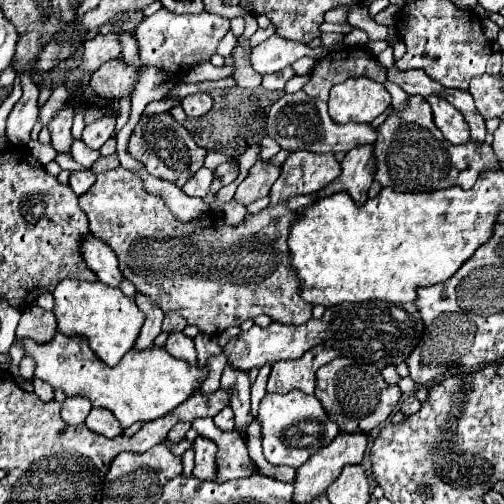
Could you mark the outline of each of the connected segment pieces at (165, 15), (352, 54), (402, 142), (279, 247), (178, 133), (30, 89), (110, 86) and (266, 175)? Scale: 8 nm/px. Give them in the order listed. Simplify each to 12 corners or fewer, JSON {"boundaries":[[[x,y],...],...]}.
{"boundaries":[[[217,14],[145,18],[135,38],[145,64],[173,76],[207,62],[229,32]],[[345,46],[315,62],[303,92],[327,100],[335,84],[385,70],[363,46]],[[423,96],[373,146],[375,180],[397,192],[471,188],[499,168],[487,142],[453,146]],[[117,166],[79,198],[123,278],[219,336],[313,304],[287,202],[237,234],[177,220]],[[169,112],[141,116],[127,152],[179,188],[207,152]],[[21,76],[23,96],[7,118],[11,144],[27,144],[39,116],[39,88]],[[123,60],[93,72],[91,88],[119,100],[133,92],[137,74]],[[257,160],[237,186],[235,200],[245,206],[265,198],[281,166]]]}

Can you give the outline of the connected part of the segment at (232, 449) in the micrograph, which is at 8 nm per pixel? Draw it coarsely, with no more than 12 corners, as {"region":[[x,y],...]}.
{"region":[[213,418],[195,420],[199,436],[217,444],[217,480],[253,474],[247,446]]}

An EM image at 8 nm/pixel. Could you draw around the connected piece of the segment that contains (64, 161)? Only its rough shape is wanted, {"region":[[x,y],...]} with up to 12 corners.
{"region":[[57,153],[55,161],[63,170],[84,171],[85,168],[73,161],[69,154]]}

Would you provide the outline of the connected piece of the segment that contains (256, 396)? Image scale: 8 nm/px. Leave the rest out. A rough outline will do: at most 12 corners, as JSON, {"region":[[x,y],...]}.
{"region":[[271,364],[259,370],[251,386],[251,412],[257,416],[259,402],[265,396]]}

